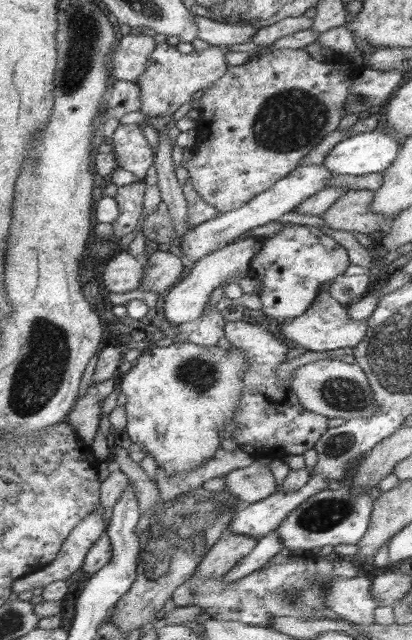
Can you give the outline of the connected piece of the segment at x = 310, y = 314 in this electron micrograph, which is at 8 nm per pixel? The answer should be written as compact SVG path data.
M322 291L316 301L303 315L286 321L279 321L279 332L287 340L297 344L300 351L313 350L314 352L335 351L343 348L354 348L367 334L366 320L352 320L347 313L347 307L334 300L329 291Z

